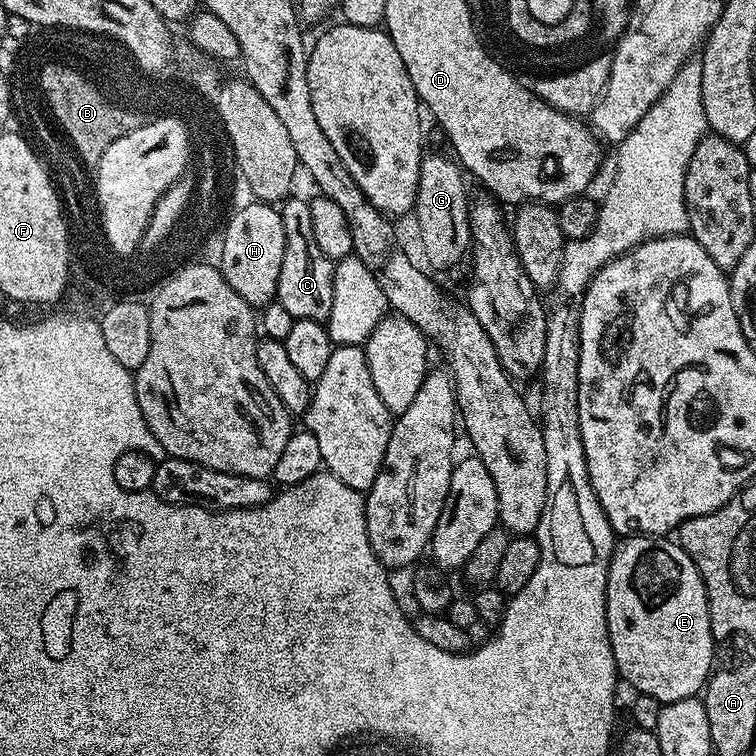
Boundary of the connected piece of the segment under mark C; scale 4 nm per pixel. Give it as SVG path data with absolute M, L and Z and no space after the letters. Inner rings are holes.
M289 198L280 208L282 230L286 234L286 250L282 254L282 274L278 274L276 300L296 320L327 321L330 306L334 303L334 262L322 254L318 241L314 239L314 225L310 219L310 203L307 199Z

